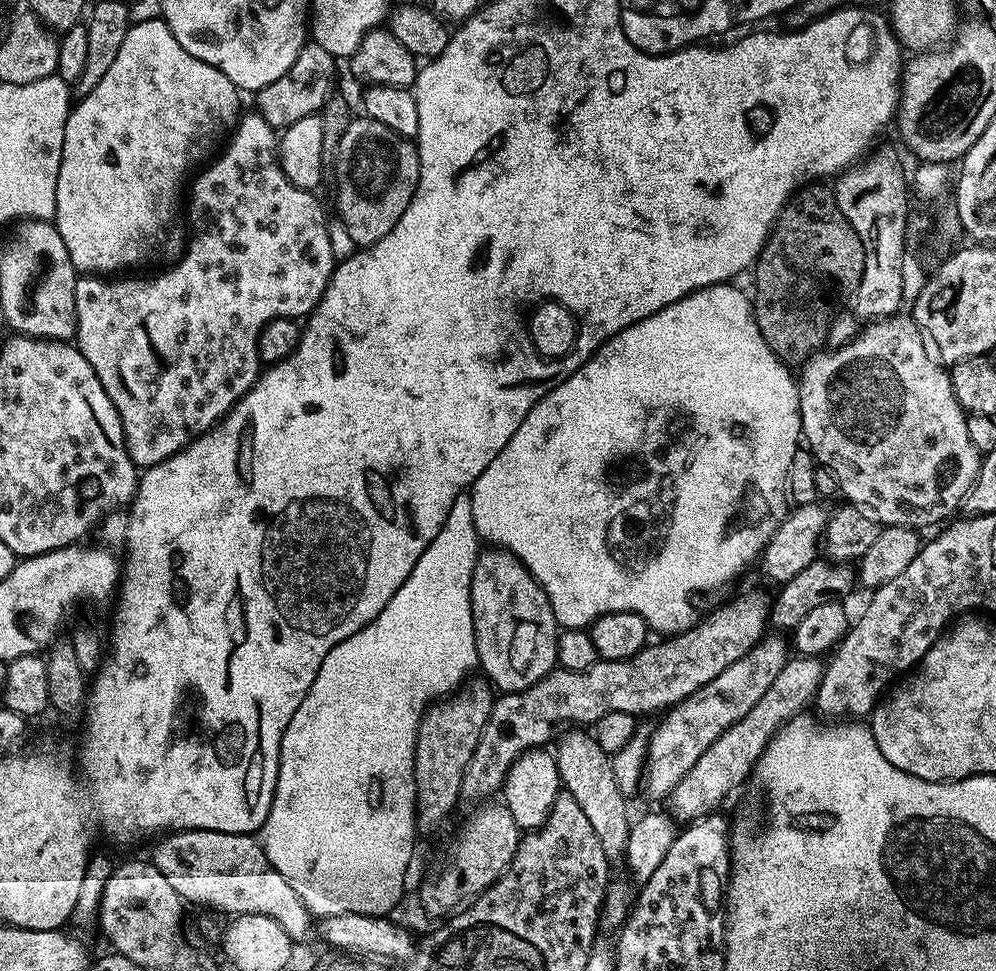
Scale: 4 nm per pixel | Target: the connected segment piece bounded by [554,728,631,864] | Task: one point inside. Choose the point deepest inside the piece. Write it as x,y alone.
585,770

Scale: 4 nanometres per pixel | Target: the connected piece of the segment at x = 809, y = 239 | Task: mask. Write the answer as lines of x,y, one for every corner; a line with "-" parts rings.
820,182
805,186
788,201
786,207
781,210
780,217
776,219
772,235
760,252
760,259
754,265
754,307
758,330
762,330
762,338
766,338
770,350
774,350
776,357
785,362
803,362
825,347
832,320
836,313
841,311
843,304
840,303
855,293
862,278
862,242
846,214
842,214
835,191
831,187
824,187
828,186

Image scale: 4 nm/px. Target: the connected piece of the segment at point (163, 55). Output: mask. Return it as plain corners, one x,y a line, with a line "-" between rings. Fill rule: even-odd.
163,19
133,23
129,27
126,42
122,42
122,50
118,50
118,58
114,58
110,70
106,70
106,78
102,78
102,82
98,82
98,86
94,86
94,90
90,90
83,97
84,101
81,104
79,101
73,107
72,111
68,113
66,122
62,162
58,170
54,223
58,234
62,234
62,242
66,242
70,262
75,266
77,273
120,274
125,270
135,269
132,268
135,264
144,264
147,260
158,259
163,252
177,251
176,253
179,253
185,247
185,237
183,235
180,237
180,220
182,224
180,191
183,188
185,191
186,181
189,179
188,172
195,173
213,155
212,147
215,146
216,140
223,141
236,127
236,122
242,115
240,96
242,97
241,89
237,88
234,82
230,82
230,78
226,78
226,74
222,74
222,70
194,58
194,54
190,54
178,42
178,38
174,38
174,34

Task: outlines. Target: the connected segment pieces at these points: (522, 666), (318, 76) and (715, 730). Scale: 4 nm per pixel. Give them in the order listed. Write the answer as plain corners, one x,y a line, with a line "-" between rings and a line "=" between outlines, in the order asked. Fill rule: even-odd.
502,548
488,551
477,555
470,586
478,668
501,693
524,692
557,667
558,625
546,594
522,561
=
315,42
305,43
298,58
294,58
294,66
290,66
290,70
282,74
282,78
270,82
270,86
255,93
255,111
277,130
294,126
294,122
299,122
301,118
317,115
333,95
332,79
336,76
336,64
337,61
329,52
322,50
322,46
=
772,634
763,637
755,647
738,659
733,665
728,666
717,678
711,680
706,687
702,687
696,694
688,696
680,704
675,705
667,711
667,716
655,730
652,738
649,737
646,753
645,765
642,773
643,791
648,791
648,796
652,800
663,801
674,790
674,786
682,780
686,772
698,762
698,758
709,749
709,746
715,742
722,733
730,726
736,724
758,704
758,699
762,694
769,692
770,686
774,684
774,678
778,676
779,671
785,666
785,662
790,658
789,643
780,637
783,635

